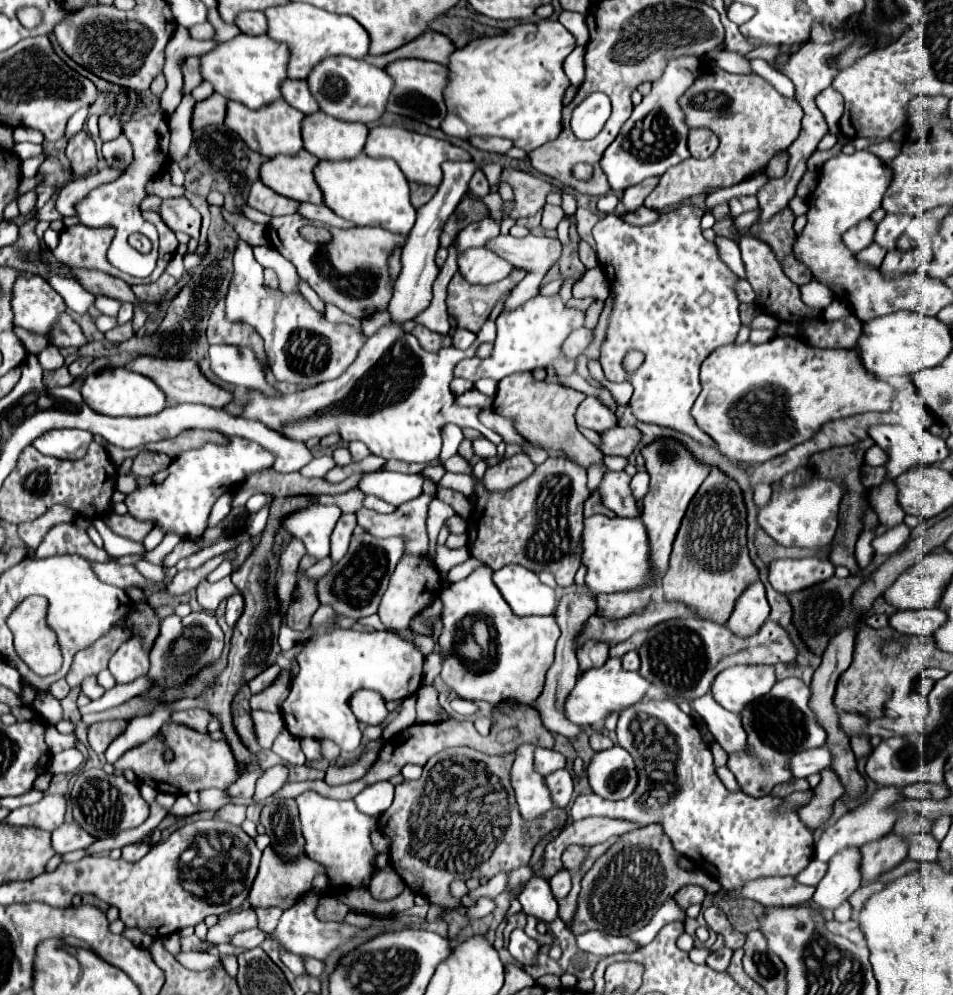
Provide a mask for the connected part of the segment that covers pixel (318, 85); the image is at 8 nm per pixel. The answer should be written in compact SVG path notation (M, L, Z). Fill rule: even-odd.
M328 56L318 62L306 78L310 94L316 98L322 112L346 122L374 122L384 114L384 102L392 92L392 78L376 66L350 56Z

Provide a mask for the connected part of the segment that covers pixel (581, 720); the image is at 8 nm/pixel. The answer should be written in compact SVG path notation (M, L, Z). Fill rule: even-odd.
M608 658L604 666L590 668L586 672L578 674L576 686L570 690L570 694L564 702L564 716L578 726L602 724L610 712L620 712L620 710L640 702L646 696L648 688L650 688L650 682L644 680L638 672L624 670L620 658Z

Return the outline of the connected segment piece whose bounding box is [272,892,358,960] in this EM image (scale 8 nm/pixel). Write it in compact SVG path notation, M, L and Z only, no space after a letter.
M308 892L304 900L300 900L298 904L294 904L292 908L288 908L282 916L282 920L278 922L276 930L272 932L272 940L286 948L288 952L294 954L304 954L304 956L312 956L318 960L324 960L336 946L344 944L358 928L356 926L348 926L348 924L340 924L340 922L320 922L314 916L314 906L318 902L320 896L316 896L314 892Z

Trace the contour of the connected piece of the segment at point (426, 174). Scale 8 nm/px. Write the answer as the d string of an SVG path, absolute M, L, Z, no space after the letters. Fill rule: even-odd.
M376 126L368 132L368 140L364 146L364 154L368 154L370 158L392 158L396 160L396 164L400 166L400 170L404 172L404 176L410 182L420 182L420 184L430 184L430 186L438 186L442 180L442 172L440 172L440 164L446 160L468 160L468 152L446 142L446 140L438 140L432 136L424 136L418 132L410 132L402 126Z

